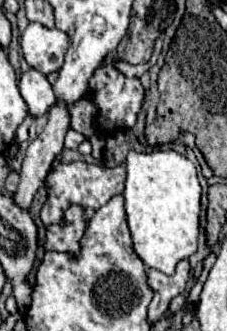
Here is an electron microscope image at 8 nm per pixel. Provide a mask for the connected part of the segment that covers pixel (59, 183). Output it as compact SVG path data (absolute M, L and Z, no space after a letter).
M74 161L74 163L60 163L48 177L46 183L50 187L50 195L48 201L42 207L42 223L50 225L50 223L64 223L62 219L62 211L72 205L78 203L86 209L86 219L90 219L104 203L108 203L116 193L122 193L125 189L126 168L117 166L115 168L98 167L98 165L90 165L90 163L82 163L82 161Z

